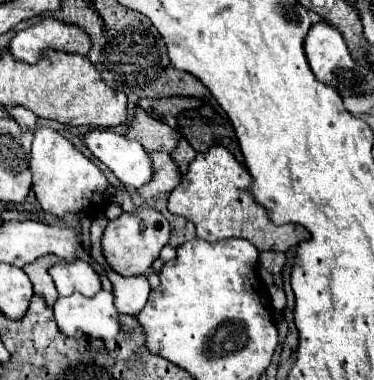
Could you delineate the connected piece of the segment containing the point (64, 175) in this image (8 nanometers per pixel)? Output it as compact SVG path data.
M38 129L34 133L34 143L32 143L32 159L30 159L30 169L34 175L34 193L38 203L46 213L52 213L56 217L66 215L66 213L78 213L82 209L102 209L106 203L106 187L108 181L100 173L100 169L84 157L80 151L74 149L74 145L64 139L60 133L54 129Z

